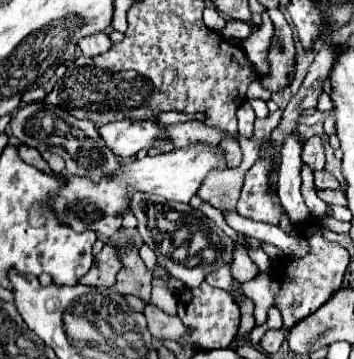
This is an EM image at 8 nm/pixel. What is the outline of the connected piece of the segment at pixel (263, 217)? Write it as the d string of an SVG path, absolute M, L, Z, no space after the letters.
M266 139L260 147L258 161L246 173L236 209L240 211L240 215L252 217L254 221L280 225L280 215L284 213L284 209L274 187L270 185L270 173L274 169L274 155L276 151L270 145L270 139Z

